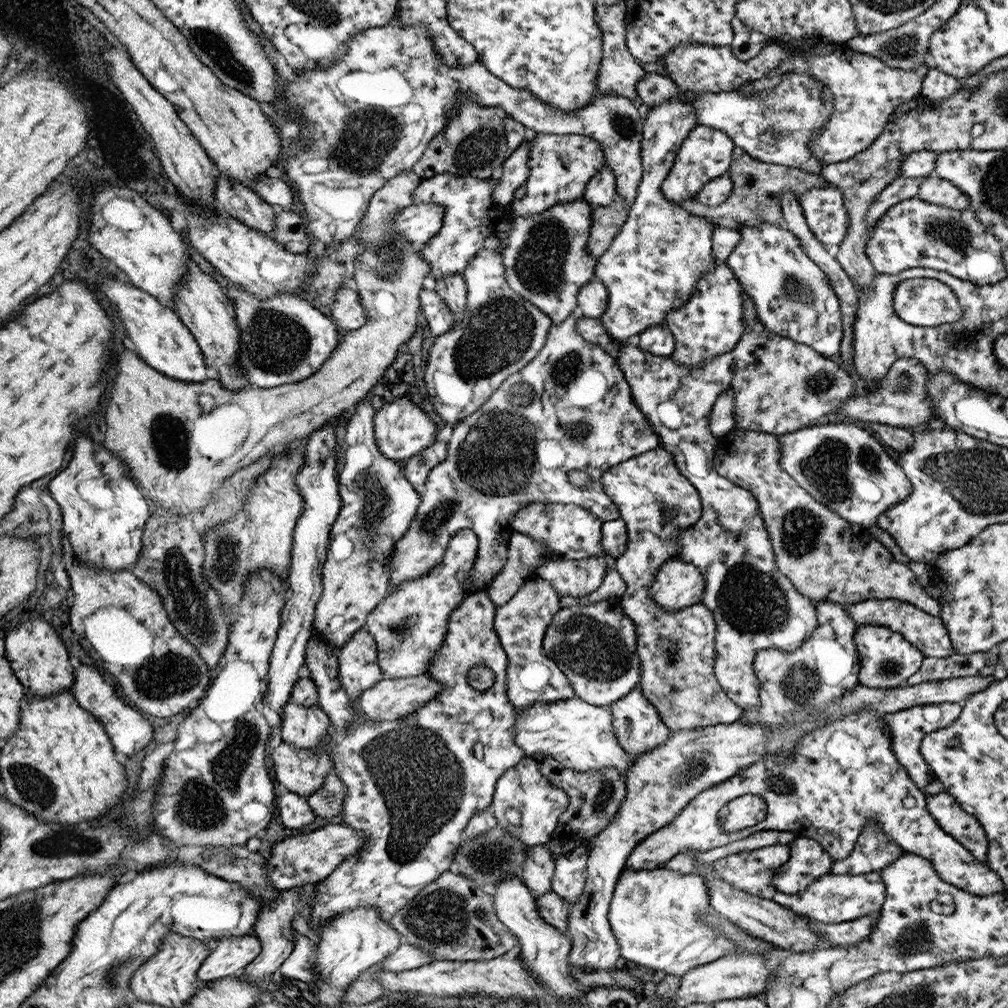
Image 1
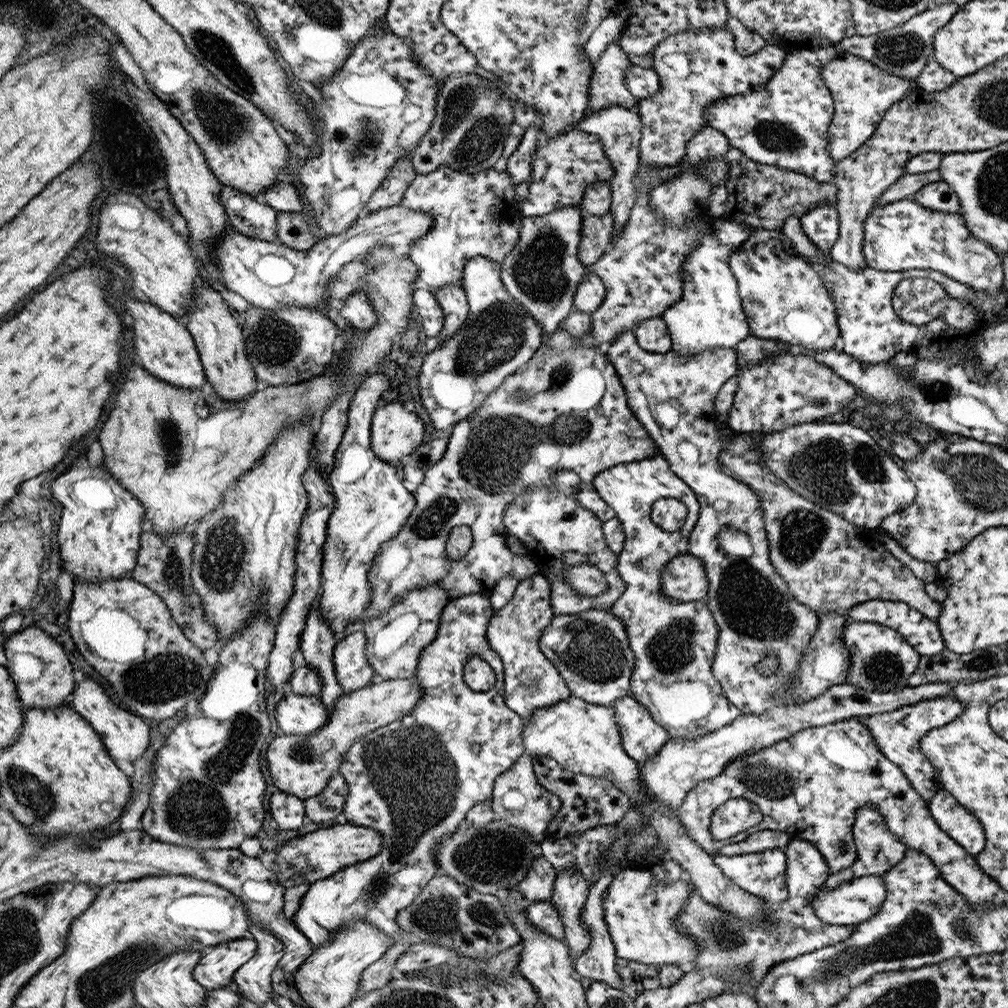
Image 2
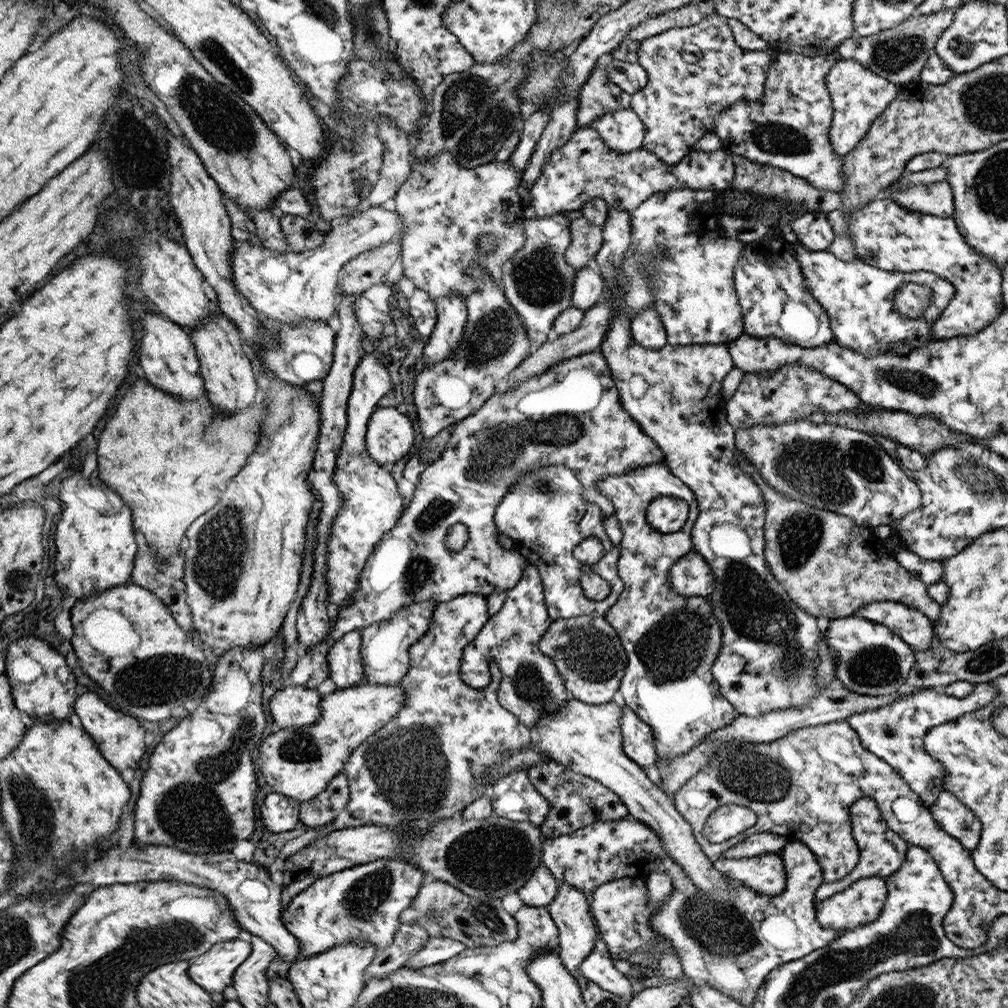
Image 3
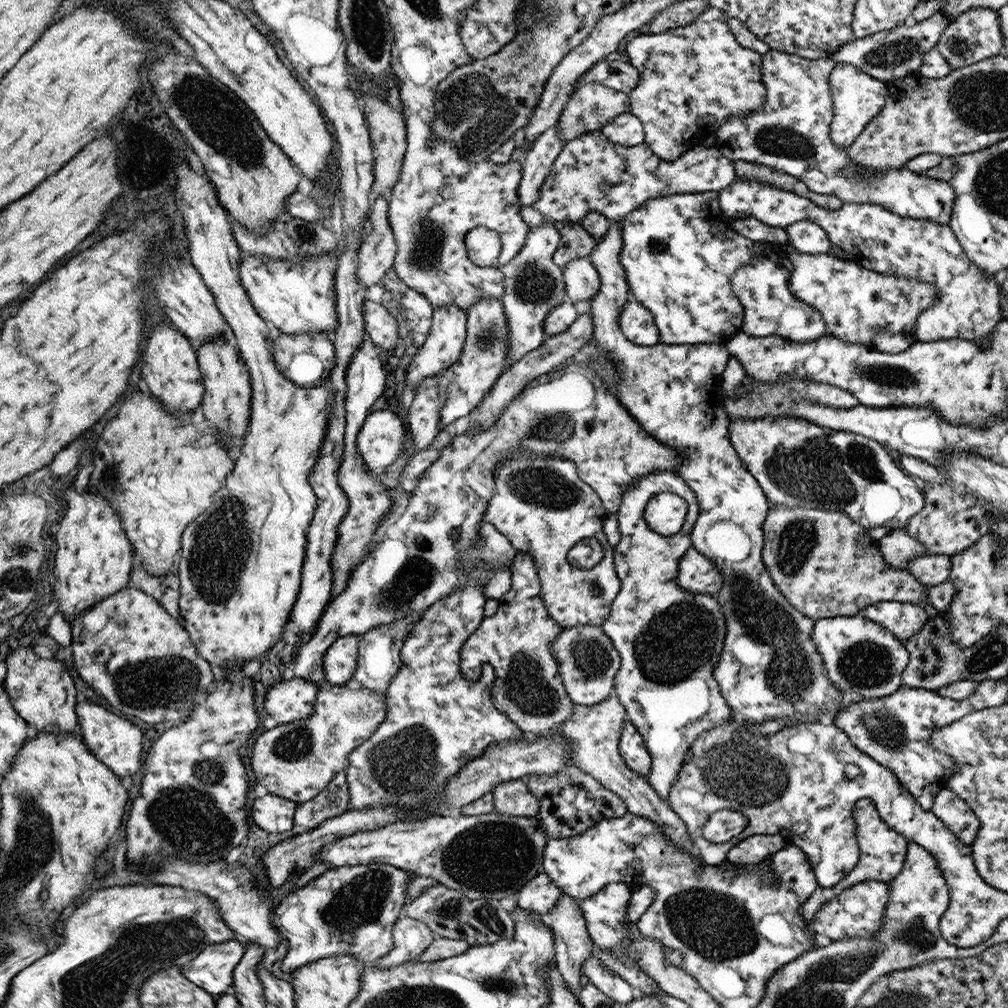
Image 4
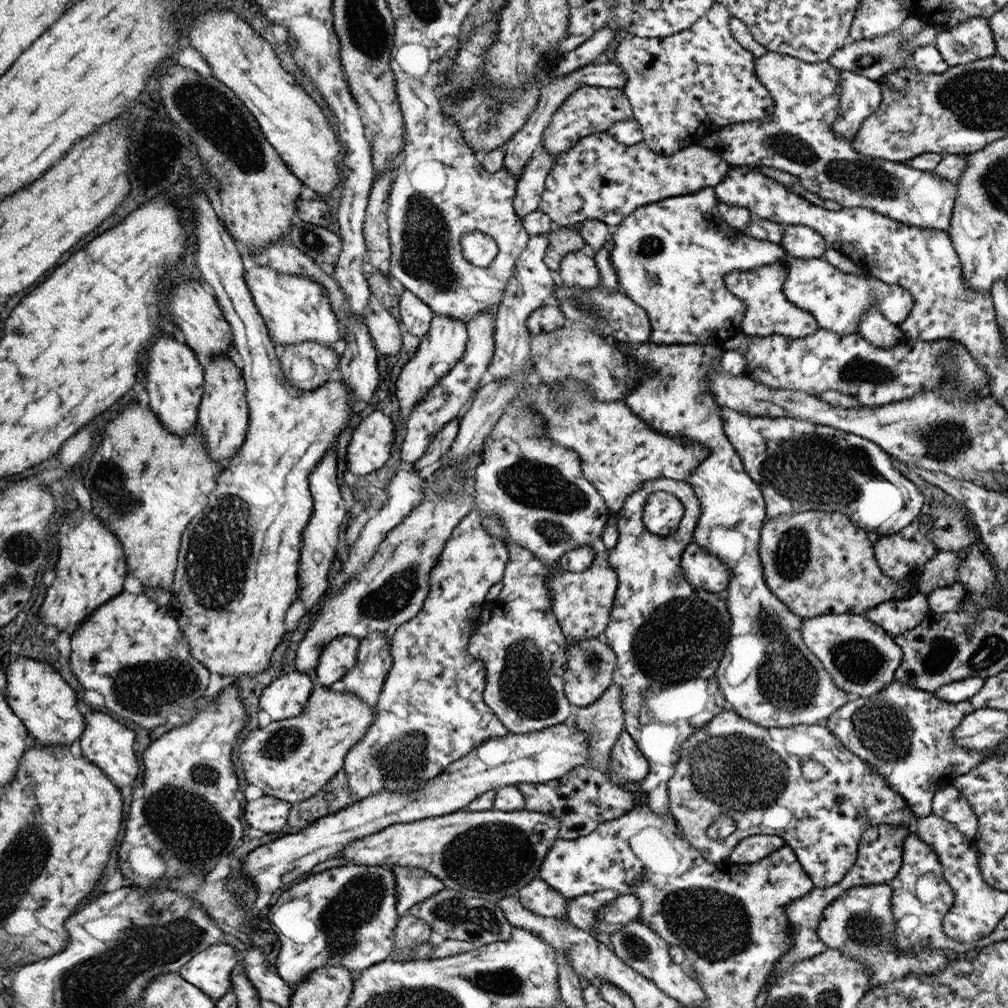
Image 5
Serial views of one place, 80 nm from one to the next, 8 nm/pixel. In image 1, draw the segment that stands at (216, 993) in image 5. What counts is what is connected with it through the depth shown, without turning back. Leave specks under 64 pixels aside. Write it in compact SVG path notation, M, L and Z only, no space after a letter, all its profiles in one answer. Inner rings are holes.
M253 933L224 937L217 941L216 948L205 959L198 972L200 980L206 984L230 976L241 976L244 969L262 952L262 944Z

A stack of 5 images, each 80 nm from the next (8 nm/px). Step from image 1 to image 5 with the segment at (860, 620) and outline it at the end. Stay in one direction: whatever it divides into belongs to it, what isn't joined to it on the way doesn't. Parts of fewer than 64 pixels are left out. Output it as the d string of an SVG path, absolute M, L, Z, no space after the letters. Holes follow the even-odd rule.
M916 593L909 599L890 600L866 610L868 620L895 635L907 633L921 623L929 612L927 593Z

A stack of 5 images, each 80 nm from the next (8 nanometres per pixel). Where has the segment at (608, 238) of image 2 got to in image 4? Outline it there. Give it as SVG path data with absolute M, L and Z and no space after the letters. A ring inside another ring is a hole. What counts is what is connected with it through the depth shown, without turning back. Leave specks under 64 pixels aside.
M577 223L559 226L560 248L555 254L555 263L566 266L571 260L589 257L594 252L598 239L588 234L582 225Z

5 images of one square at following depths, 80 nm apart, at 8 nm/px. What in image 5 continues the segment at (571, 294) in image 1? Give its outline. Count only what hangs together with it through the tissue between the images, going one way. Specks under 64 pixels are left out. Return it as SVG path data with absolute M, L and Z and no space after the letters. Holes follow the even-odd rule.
M537 234L531 236L527 249L520 254L515 272L508 281L502 304L496 314L495 356L491 358L491 364L486 372L489 379L505 380L516 372L522 372L528 363L532 336L528 321L531 320L532 314L544 304L553 303L556 300L557 273L552 271L545 261L550 248L551 240L548 239L547 234Z

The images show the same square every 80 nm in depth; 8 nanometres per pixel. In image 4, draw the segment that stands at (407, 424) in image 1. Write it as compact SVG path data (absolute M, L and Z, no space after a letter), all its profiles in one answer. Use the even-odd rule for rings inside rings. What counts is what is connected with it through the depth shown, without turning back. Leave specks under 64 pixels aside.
M391 410L373 411L358 434L359 455L366 469L380 476L384 468L394 464L406 444L406 426Z

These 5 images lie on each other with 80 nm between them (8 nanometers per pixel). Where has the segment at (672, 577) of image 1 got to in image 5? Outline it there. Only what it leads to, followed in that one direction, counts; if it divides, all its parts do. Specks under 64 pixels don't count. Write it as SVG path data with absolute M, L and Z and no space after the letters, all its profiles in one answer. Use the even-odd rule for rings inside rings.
M695 541L687 546L682 558L683 574L693 587L723 594L731 580L728 566Z

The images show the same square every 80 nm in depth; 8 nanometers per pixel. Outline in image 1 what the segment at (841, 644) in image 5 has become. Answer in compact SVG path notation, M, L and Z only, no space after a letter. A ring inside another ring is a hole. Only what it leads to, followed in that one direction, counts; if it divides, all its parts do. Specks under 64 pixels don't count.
M858 625L853 641L860 657L860 685L868 688L888 689L905 686L912 674L916 674L924 662L924 654L900 633L883 626Z

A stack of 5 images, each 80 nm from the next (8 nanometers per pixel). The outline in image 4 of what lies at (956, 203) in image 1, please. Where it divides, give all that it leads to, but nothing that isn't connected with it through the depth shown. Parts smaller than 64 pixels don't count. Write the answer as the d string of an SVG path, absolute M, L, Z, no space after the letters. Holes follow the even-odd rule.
M770 49L762 55L762 83L766 88L766 102L760 110L740 116L731 116L716 132L714 146L734 163L738 160L771 166L785 174L802 180L806 187L820 195L833 195L842 203L876 204L900 217L949 224L954 205L954 190L949 181L926 178L905 167L886 169L884 174L860 169L847 155L847 149L836 146L831 138L831 121L835 116L835 103L829 77L835 68L830 57L810 59L806 56L786 54Z

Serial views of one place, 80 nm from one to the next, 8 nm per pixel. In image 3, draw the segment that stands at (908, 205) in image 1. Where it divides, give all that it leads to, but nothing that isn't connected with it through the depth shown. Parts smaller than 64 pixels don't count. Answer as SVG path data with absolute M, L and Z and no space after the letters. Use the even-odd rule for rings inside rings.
M890 199L876 200L844 218L844 210L828 211L836 237L850 234L858 260L888 272L926 271L954 285L955 293L940 318L931 325L932 340L978 334L1002 314L1002 267L970 247L956 220L914 213Z

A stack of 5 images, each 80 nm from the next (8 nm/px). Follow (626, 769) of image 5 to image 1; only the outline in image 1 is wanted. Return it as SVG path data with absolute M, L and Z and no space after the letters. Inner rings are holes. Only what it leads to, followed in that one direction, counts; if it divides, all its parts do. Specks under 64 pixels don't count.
M637 686L621 701L617 701L607 708L614 715L614 732L616 739L619 740L619 745L633 758L645 752L651 752L662 745L668 737L671 737L672 731L667 724L664 724L657 707L651 703L651 700L648 700L647 696L644 696L644 690L640 686Z

